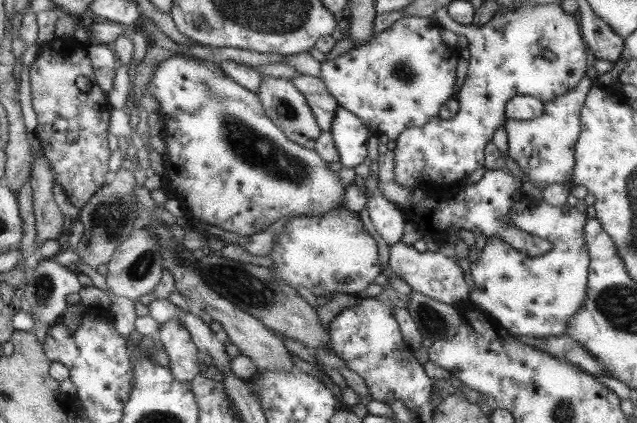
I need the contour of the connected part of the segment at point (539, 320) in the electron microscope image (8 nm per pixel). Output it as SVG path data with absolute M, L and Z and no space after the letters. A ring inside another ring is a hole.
M516 203L509 210L509 223L547 240L552 249L542 256L530 257L503 238L489 238L479 259L471 264L468 280L474 283L474 292L470 293L470 302L491 315L511 335L537 338L565 335L568 322L588 299L590 253L587 253L586 237L583 237L585 221L585 212L569 207L568 203L555 213L547 203Z

